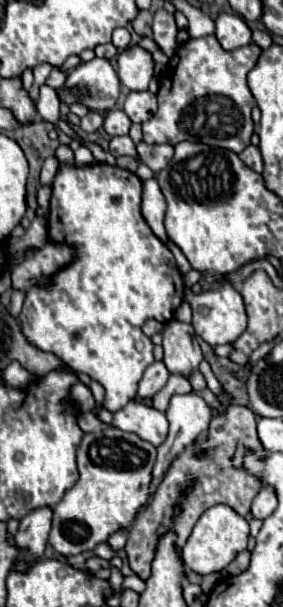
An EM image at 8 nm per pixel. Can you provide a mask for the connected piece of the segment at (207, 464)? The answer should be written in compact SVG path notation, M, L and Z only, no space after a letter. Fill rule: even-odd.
M233 404L233 406L227 408L225 414L213 416L205 442L195 442L195 444L187 446L185 452L179 454L173 460L169 472L165 474L161 486L157 488L157 494L153 496L153 502L135 520L131 532L129 532L127 546L125 546L127 558L129 558L129 566L131 566L133 572L139 574L141 580L149 578L149 574L151 574L151 560L153 560L153 554L155 554L157 540L169 528L173 528L173 532L177 534L177 546L181 548L187 542L195 522L199 520L199 516L207 508L211 508L215 504L227 504L241 516L245 516L249 512L253 498L261 490L261 484L259 484L259 480L255 476L247 474L243 468L235 470L231 456L235 454L235 450L237 450L237 446L241 442L243 442L245 448L253 448L257 452L263 450L263 446L261 446L261 442L257 438L255 426L257 426L257 416L247 406ZM199 450L207 450L207 454L199 456ZM189 484L193 484L193 492L187 494L185 498L181 498L183 488L187 488ZM175 504L181 504L185 508L177 518L173 516Z

